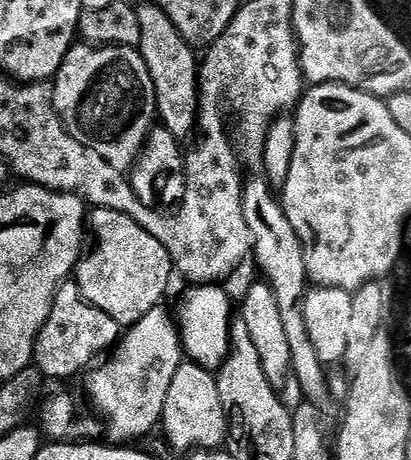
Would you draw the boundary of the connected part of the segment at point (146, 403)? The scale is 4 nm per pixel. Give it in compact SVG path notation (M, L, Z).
M160 307L149 311L145 319L130 326L120 336L110 356L86 374L91 405L107 420L115 436L112 438L143 437L154 425L156 428L162 422L169 383L173 383L173 375L177 375L180 365L185 361L176 318L172 314L170 317L165 309Z

